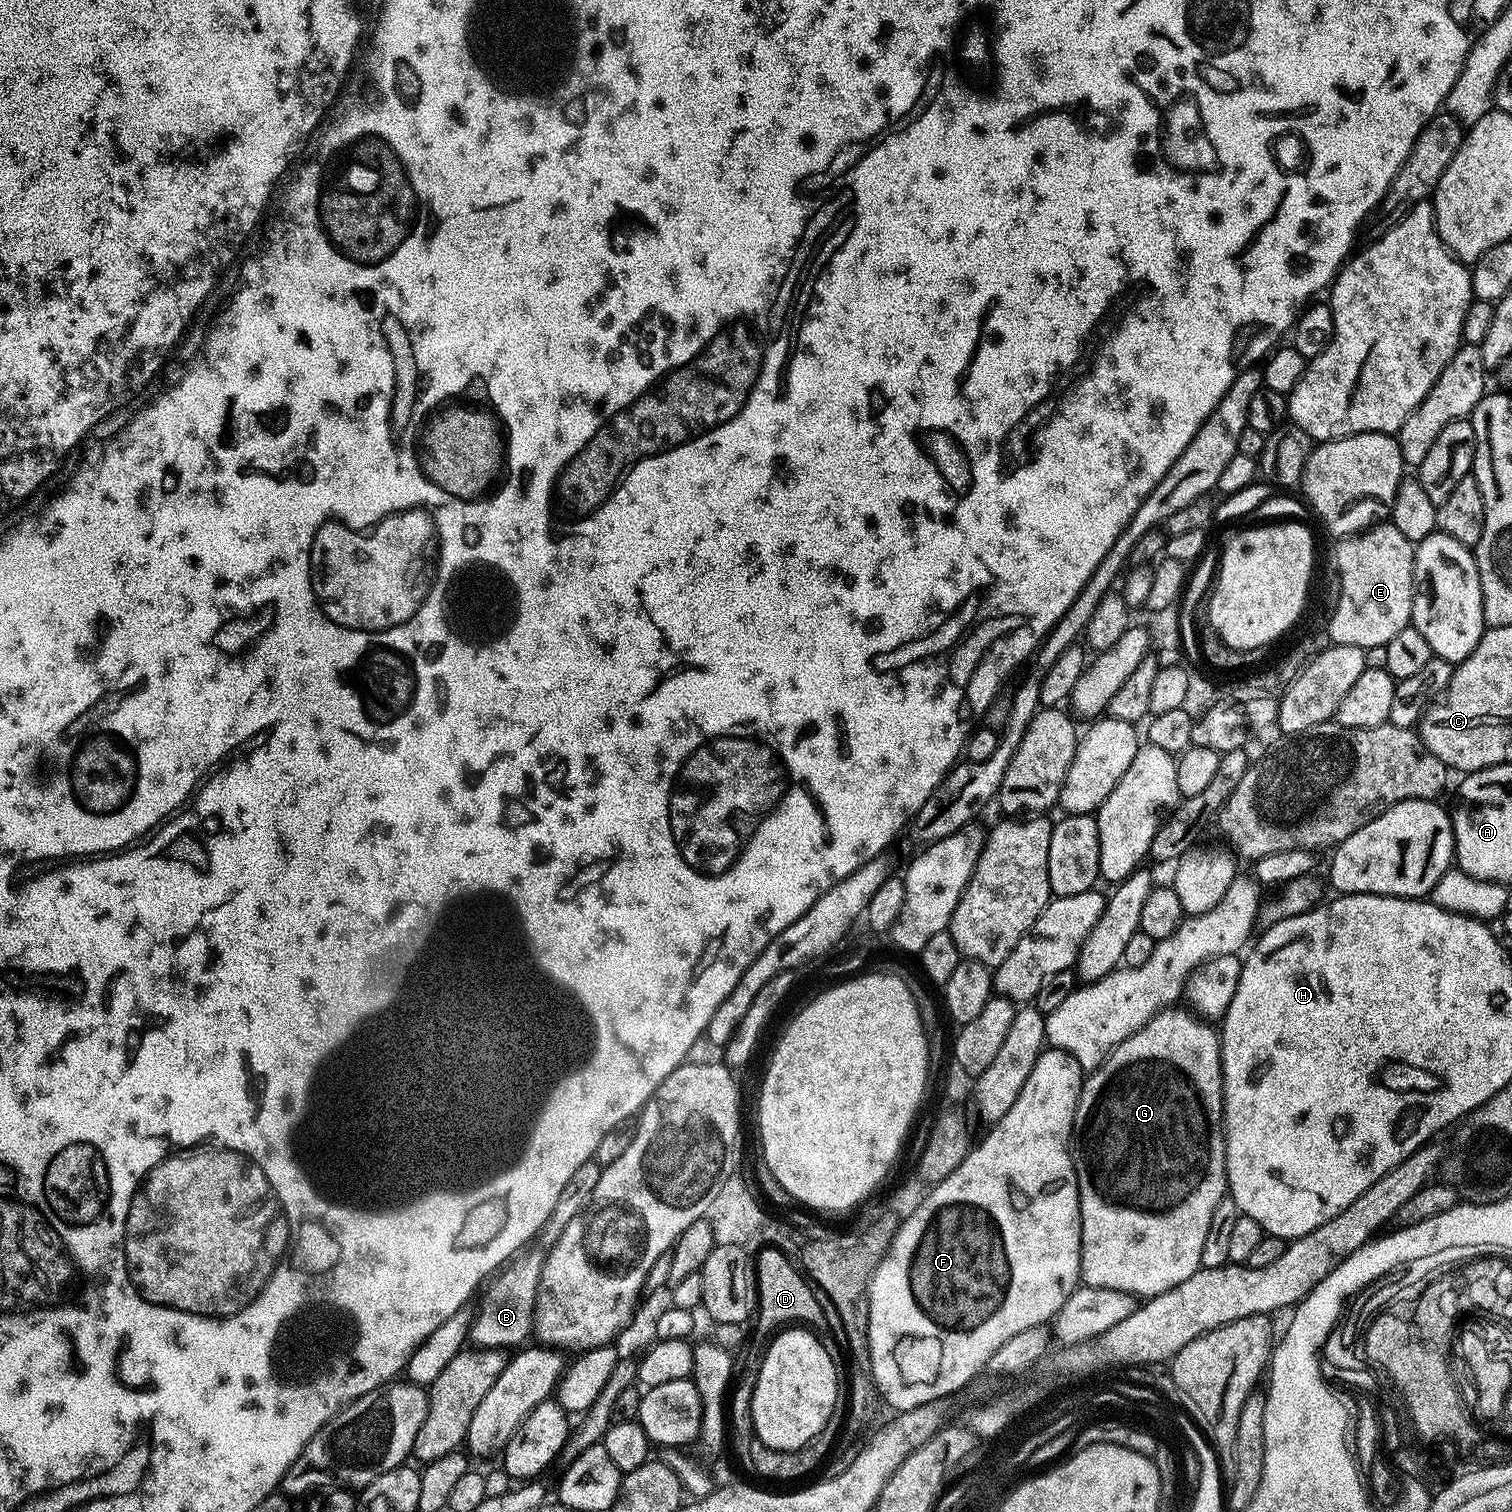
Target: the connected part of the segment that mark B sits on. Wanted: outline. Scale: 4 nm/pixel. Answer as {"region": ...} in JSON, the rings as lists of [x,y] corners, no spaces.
{"region":[[[516,1264],[509,1268],[491,1286],[484,1302],[475,1313],[470,1335],[473,1345],[509,1350],[508,1348],[515,1349],[523,1345],[523,1340],[533,1335],[532,1314],[536,1309],[536,1290],[540,1285],[540,1264]]]}

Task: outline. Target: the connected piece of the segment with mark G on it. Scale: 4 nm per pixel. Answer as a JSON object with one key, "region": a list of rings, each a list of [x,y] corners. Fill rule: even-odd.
{"region":[[[1161,1010],[1152,1019],[1142,1025],[1132,1036],[1126,1037],[1123,1047],[1133,1048],[1136,1052],[1148,1052],[1151,1048],[1161,1048],[1164,1053],[1148,1052],[1144,1060],[1132,1056],[1128,1068],[1136,1072],[1136,1080],[1120,1088],[1120,1076],[1112,1072],[1116,1064],[1112,1058],[1104,1060],[1102,1067],[1087,1073],[1084,1085],[1080,1088],[1080,1097],[1076,1103],[1076,1113],[1072,1123],[1072,1169],[1076,1172],[1076,1181],[1080,1191],[1080,1274],[1079,1279],[1085,1285],[1110,1290],[1124,1291],[1138,1298],[1151,1298],[1168,1292],[1174,1286],[1190,1280],[1199,1272],[1202,1258],[1202,1242],[1206,1242],[1206,1230],[1210,1230],[1210,1218],[1214,1218],[1214,1209],[1228,1192],[1228,1171],[1224,1161],[1224,1078],[1220,1070],[1220,1037],[1211,1023],[1195,1018],[1191,1013]],[[1104,1071],[1112,1072],[1104,1080]]]}

